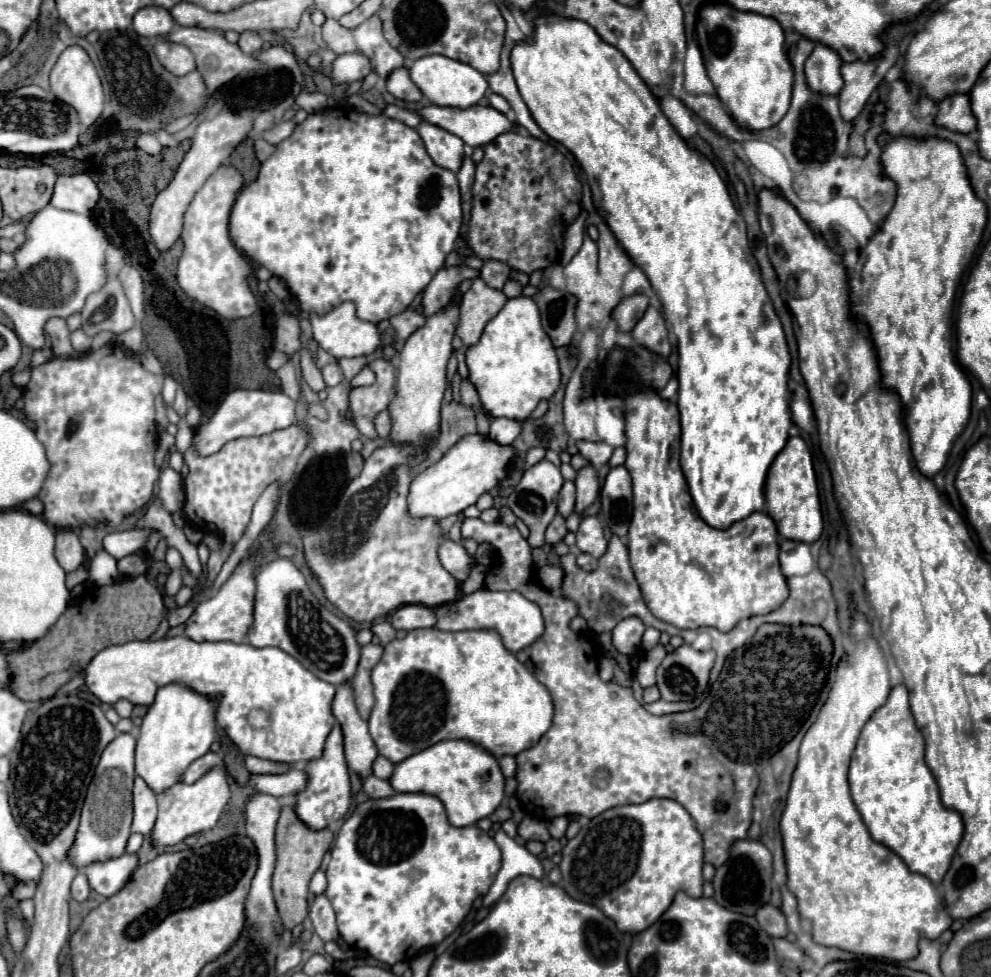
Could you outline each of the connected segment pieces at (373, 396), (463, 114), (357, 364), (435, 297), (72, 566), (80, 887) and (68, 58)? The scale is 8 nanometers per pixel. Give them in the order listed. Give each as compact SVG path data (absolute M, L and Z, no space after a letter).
M376 359L370 363L370 369L376 373L376 381L368 387L350 389L350 411L356 429L364 437L376 439L374 417L384 411L392 399L396 367L386 359Z
M482 103L472 105L468 109L428 105L420 109L420 115L426 121L458 135L470 147L486 145L502 133L518 131L518 125L508 115Z
M352 357L352 359L340 359L338 367L344 373L344 385L350 389L350 381L360 373L360 369L366 365L366 357Z
M466 265L460 267L444 267L440 269L434 279L430 281L430 285L424 289L424 299L422 299L422 307L424 307L424 315L436 315L442 309L450 307L452 303L452 295L454 289L464 281L464 279L474 279L478 275L476 269L470 269Z
M64 529L56 533L56 559L66 573L72 573L84 565L84 547L74 531Z
M80 871L74 881L72 881L72 899L76 901L86 901L88 899L88 893L90 893L90 883L86 879L86 875Z
M68 47L56 61L52 73L50 73L50 91L56 95L56 99L60 99L62 103L70 105L82 127L90 127L96 123L96 119L102 113L104 107L104 91L102 91L102 83L100 77L96 73L94 63L90 61L88 53L82 47Z

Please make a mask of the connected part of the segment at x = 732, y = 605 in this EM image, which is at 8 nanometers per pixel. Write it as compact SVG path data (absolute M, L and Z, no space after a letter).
M644 389L624 397L626 403L626 463L632 475L632 523L628 531L629 559L642 597L652 613L678 627L716 627L730 631L740 619L766 615L788 599L788 583L778 563L778 531L768 513L756 511L728 529L710 527L696 511L680 467L680 413L678 405L666 401L656 389Z

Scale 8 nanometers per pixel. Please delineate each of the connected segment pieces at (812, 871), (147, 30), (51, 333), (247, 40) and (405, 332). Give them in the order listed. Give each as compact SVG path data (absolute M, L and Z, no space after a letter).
M854 615L854 625L852 625L852 641L856 643L856 653L852 657L846 657L844 661L838 663L838 669L836 669L836 679L834 679L834 685L832 685L832 691L830 691L830 697L828 701L824 703L824 707L820 709L820 715L816 719L816 723L808 729L806 737L802 739L802 745L800 745L800 755L798 755L798 765L796 765L796 771L792 775L792 785L790 785L790 791L788 791L788 801L786 801L786 809L782 813L782 821L780 821L780 831L782 831L782 839L784 839L784 855L786 855L786 869L788 869L788 889L796 895L798 899L798 911L800 911L800 917L808 919L812 923L812 937L816 943L820 945L826 945L826 947L838 947L838 949L844 949L844 951L850 951L850 953L856 953L856 955L864 955L864 957L884 957L884 959L890 959L890 961L910 961L914 959L918 953L920 953L920 947L918 947L918 941L920 939L928 939L928 941L936 941L952 923L952 919L948 917L940 897L938 897L938 889L932 885L932 881L928 881L926 877L922 875L916 875L916 873L910 873L908 867L904 865L904 861L900 861L900 857L890 851L888 847L876 843L866 825L862 823L862 817L860 813L856 811L854 803L852 803L852 797L850 797L850 789L848 789L848 765L850 765L850 757L852 757L852 751L854 751L854 745L856 745L856 739L862 731L862 727L868 723L868 719L884 705L884 701L888 699L888 693L890 693L890 681L888 681L888 665L886 665L886 657L884 657L884 651L878 643L876 637L872 637L872 631L870 631L870 625L868 621L864 619L864 615Z
M142 7L134 15L134 31L142 37L162 37L176 27L174 17L164 7Z
M54 317L52 321L46 323L46 335L50 337L50 345L52 345L52 353L58 359L68 359L72 355L72 343L70 343L70 331L66 327L64 319Z
M242 33L236 45L242 49L242 53L254 55L254 53L258 53L264 47L264 39L262 37L256 37L254 33Z
M408 307L406 311L394 315L394 317L390 319L390 325L394 327L394 343L396 343L396 341L406 341L406 339L408 339L416 329L420 329L424 323L426 323L426 317L424 317L420 311L412 309L412 307Z

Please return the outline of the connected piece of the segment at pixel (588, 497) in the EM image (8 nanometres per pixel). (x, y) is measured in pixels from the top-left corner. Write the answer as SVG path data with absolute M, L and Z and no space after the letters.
M594 467L580 469L574 483L576 483L576 507L574 507L574 511L582 513L586 507L592 505L592 501L598 497L598 491L600 491Z

